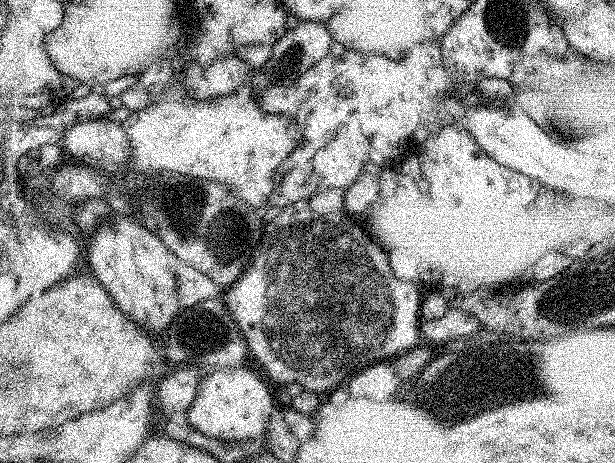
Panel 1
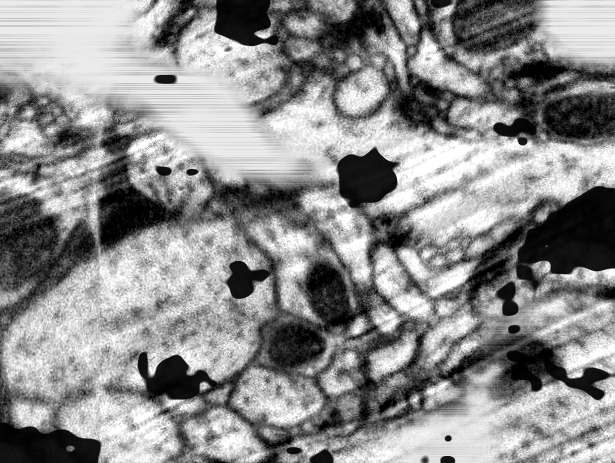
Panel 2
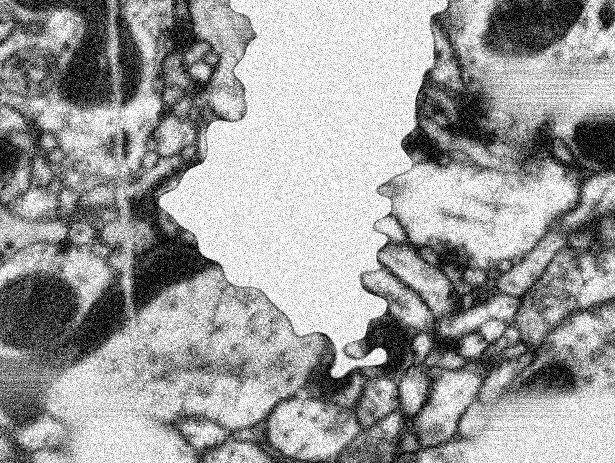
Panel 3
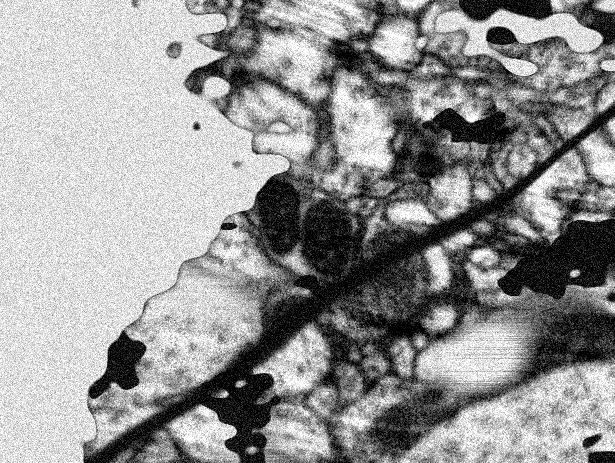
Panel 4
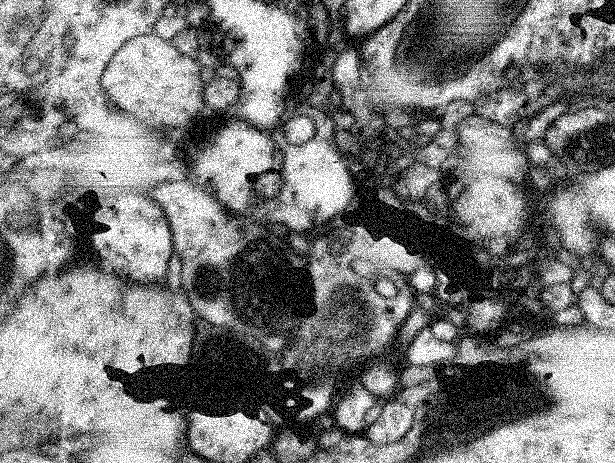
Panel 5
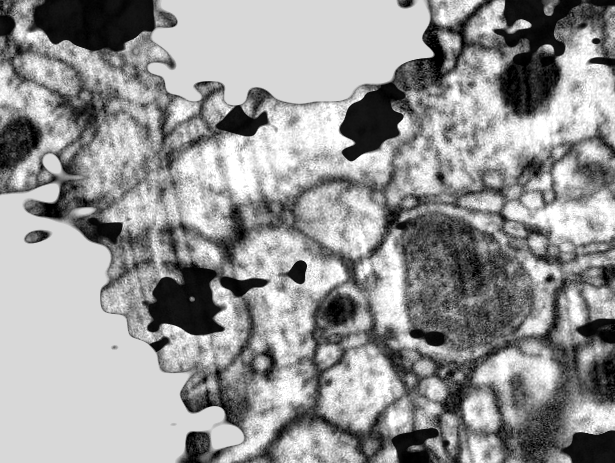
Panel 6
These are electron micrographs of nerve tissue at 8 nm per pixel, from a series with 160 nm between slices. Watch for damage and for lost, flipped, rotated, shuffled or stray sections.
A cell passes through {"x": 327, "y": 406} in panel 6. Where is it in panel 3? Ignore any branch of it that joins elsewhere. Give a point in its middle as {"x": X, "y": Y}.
{"x": 306, "y": 428}

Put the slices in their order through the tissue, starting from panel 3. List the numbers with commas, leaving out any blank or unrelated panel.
3, 2, 5, 4, 1, 6

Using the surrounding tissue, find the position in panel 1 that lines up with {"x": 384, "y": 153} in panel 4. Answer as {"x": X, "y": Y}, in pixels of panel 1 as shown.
{"x": 309, "y": 136}

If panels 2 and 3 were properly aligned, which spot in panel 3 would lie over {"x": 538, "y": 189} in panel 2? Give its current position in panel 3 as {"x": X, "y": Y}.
{"x": 574, "y": 222}

